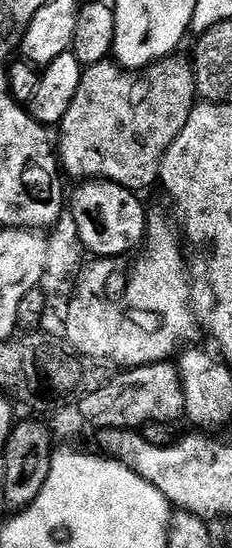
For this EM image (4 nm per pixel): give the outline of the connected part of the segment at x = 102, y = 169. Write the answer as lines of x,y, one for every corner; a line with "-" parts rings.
112,59
82,71
79,90
75,90
71,107
63,114
61,133
55,136
55,151
68,179
109,180
134,190
158,183
163,158
171,142
187,126
198,99
192,63
177,59
158,60
149,65
144,75
130,74

